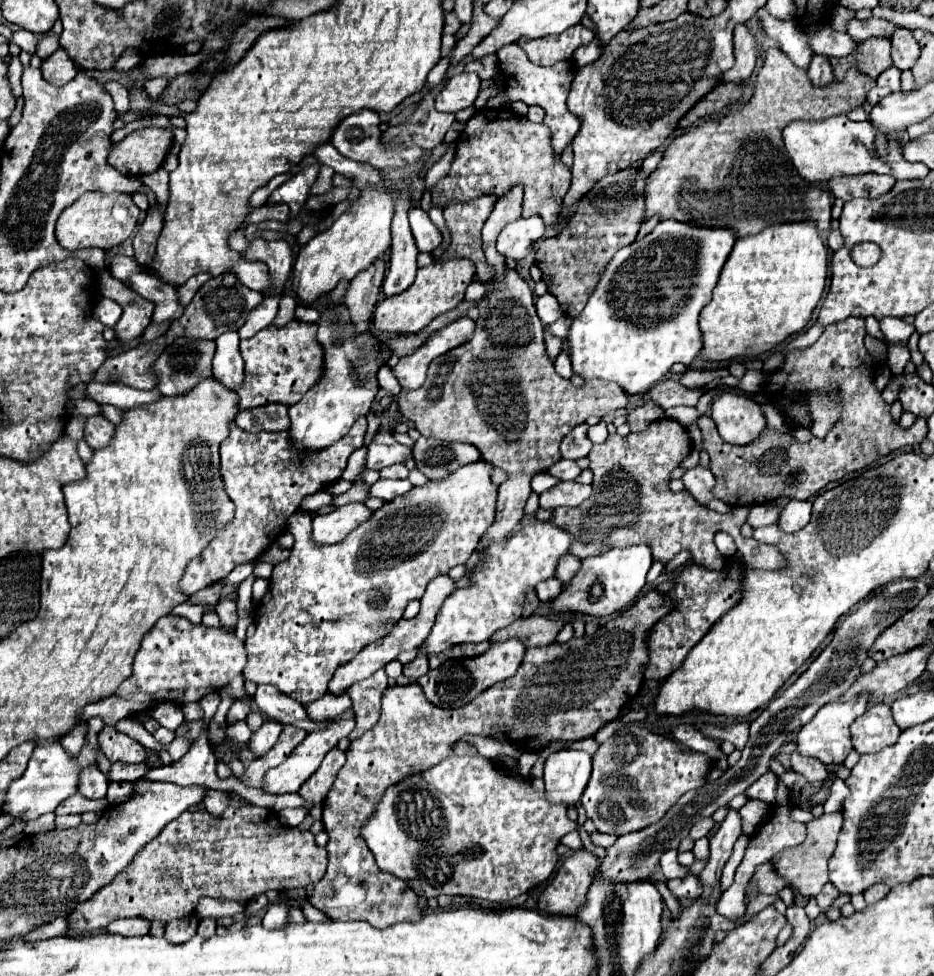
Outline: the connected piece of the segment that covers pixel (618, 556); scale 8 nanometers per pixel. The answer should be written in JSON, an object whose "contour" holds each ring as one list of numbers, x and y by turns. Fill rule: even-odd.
{"contour":[[644,544,630,548,612,548,606,554,584,558,578,574,568,584,564,584,562,592,550,602,550,610,588,614,596,618,620,612,644,588,650,566,652,566,652,552]]}

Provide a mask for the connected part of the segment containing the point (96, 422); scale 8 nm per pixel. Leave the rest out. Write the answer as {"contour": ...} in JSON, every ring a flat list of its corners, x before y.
{"contour":[[92,416,86,420,84,440,90,448,106,448,106,444,110,444,110,436,114,436,114,424,110,424,104,416]]}

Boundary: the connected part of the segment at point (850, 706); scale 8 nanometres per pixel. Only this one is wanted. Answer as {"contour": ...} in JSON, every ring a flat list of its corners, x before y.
{"contour":[[856,696,852,698,850,702,832,702,828,706,822,706,818,710,818,714,806,724,800,728,798,732,798,754,802,756,810,756,810,758,816,758,820,760,822,764,842,764,848,756,848,752,852,750,852,740,850,740,850,724,862,716,868,708,868,700,866,696]]}

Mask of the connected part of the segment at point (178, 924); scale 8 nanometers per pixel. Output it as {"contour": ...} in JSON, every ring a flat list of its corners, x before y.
{"contour":[[180,918,180,920,172,920,170,924,166,924,166,934,164,936,172,944,182,944,196,934,196,928,198,928,198,922,194,922,194,924,184,922,182,924,182,918]]}

